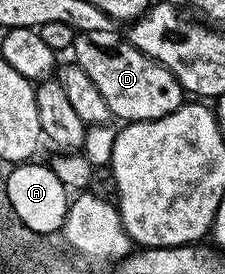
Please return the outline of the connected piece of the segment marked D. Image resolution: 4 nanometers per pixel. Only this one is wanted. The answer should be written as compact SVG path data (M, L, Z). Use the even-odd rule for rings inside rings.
M115 30L100 33L80 33L74 44L75 62L86 69L90 81L98 85L106 105L112 110L117 120L141 123L143 119L156 119L162 113L177 111L185 102L186 92L180 83L165 67L160 66L150 57L142 54L134 45L122 41ZM144 107L152 107L144 111Z

